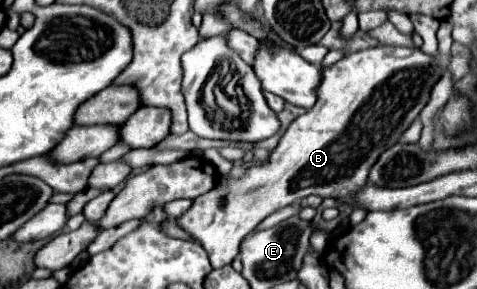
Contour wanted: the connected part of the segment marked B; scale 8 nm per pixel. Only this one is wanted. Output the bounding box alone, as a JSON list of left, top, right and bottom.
[176,22,452,268]

